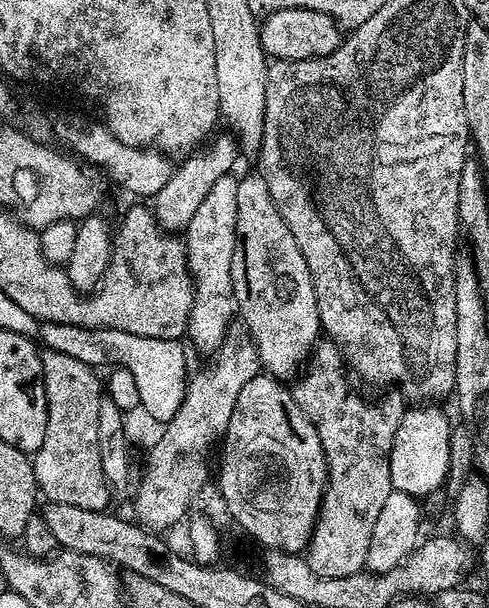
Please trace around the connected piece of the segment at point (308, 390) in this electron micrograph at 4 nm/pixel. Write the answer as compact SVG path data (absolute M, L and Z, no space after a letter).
M319 341L292 387L296 405L314 423L326 454L326 491L318 523L304 552L312 573L320 573L320 577L352 577L352 573L365 568L372 528L392 489L392 441L408 410L401 390L390 389L379 394L379 399L365 399L354 392L349 378L341 349L332 341Z

